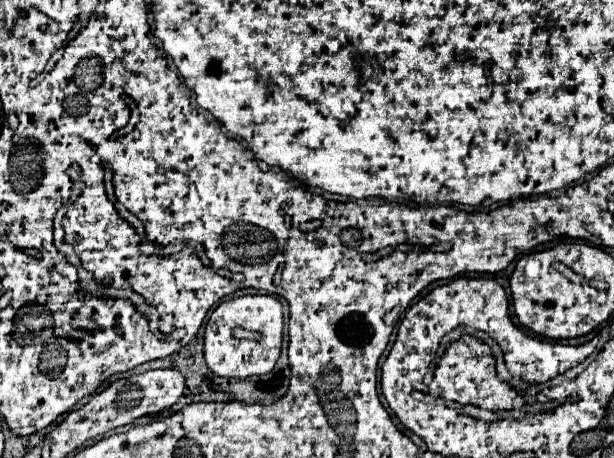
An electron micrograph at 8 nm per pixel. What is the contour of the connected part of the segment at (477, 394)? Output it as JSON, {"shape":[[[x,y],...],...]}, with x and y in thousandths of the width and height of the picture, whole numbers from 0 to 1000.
{"shape":[[[756,729],[743,747],[733,747],[723,775],[713,788],[697,849],[700,860],[723,873],[739,873],[752,886],[769,882],[769,886],[782,886],[801,900],[855,889],[850,856],[844,856],[834,834],[821,834],[808,817],[808,782],[798,755],[764,729]]]}

